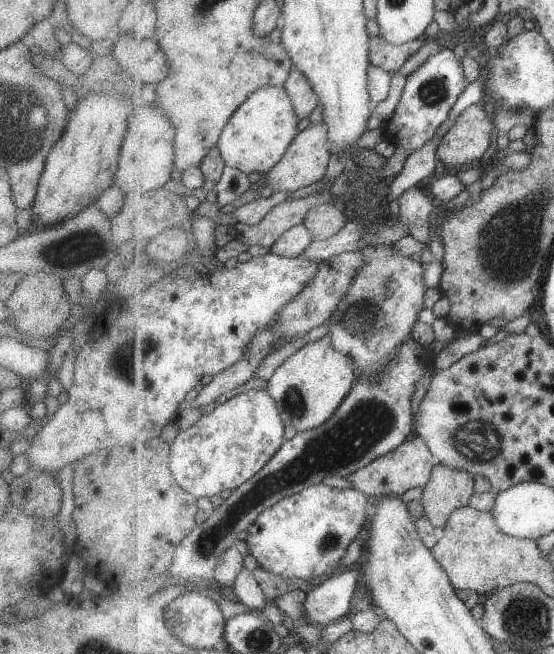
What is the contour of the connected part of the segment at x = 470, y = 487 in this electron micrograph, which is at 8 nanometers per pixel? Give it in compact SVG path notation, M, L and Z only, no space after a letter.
M438 464L431 480L423 487L421 503L424 514L435 528L444 529L455 509L470 504L475 490L475 477L465 470Z

